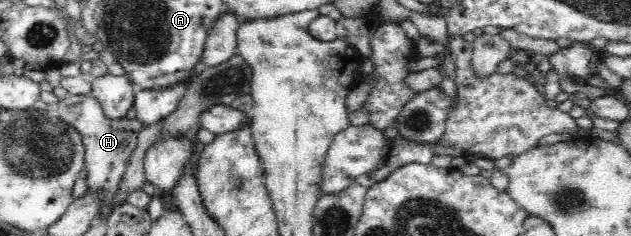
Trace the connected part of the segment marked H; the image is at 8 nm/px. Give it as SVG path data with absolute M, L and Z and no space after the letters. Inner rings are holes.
M68 93L63 99L58 100L59 118L71 124L81 133L85 145L85 166L87 176L84 180L87 191L97 191L101 195L101 208L97 215L104 220L109 218L112 196L117 192L119 183L126 171L132 152L138 143L138 134L142 129L139 119L109 119L101 107L101 103L95 97L89 95L72 95Z

